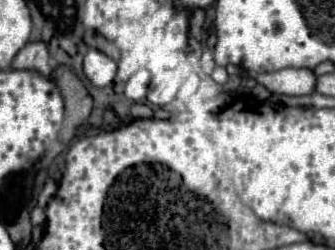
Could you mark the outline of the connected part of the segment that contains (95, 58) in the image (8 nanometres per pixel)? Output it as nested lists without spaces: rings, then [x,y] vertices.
[[[92,48],[88,50],[88,54],[84,56],[84,72],[88,76],[88,80],[94,86],[108,86],[114,82],[116,76],[116,62],[110,60],[106,54],[102,54],[100,50]]]

